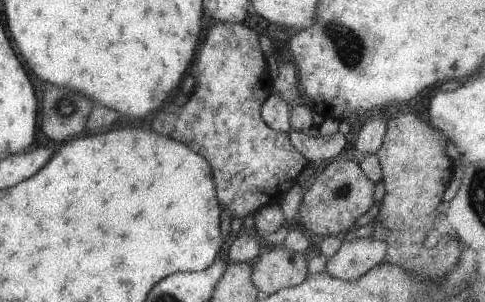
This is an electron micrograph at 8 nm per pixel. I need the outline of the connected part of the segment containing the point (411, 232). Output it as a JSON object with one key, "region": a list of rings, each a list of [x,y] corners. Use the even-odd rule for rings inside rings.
{"region":[[[403,108],[398,110],[396,116],[388,120],[382,139],[382,144],[376,153],[381,166],[381,181],[384,188],[383,198],[380,201],[379,211],[372,224],[372,235],[387,244],[387,251],[382,262],[401,266],[404,270],[412,271],[422,277],[439,279],[452,268],[459,257],[462,244],[458,239],[447,235],[444,227],[436,224],[436,206],[443,200],[443,192],[453,173],[453,162],[442,152],[444,144],[450,143],[445,136],[430,125],[420,122],[414,114],[406,112]],[[441,229],[439,240],[432,248],[425,248],[422,241],[428,230]]]}

